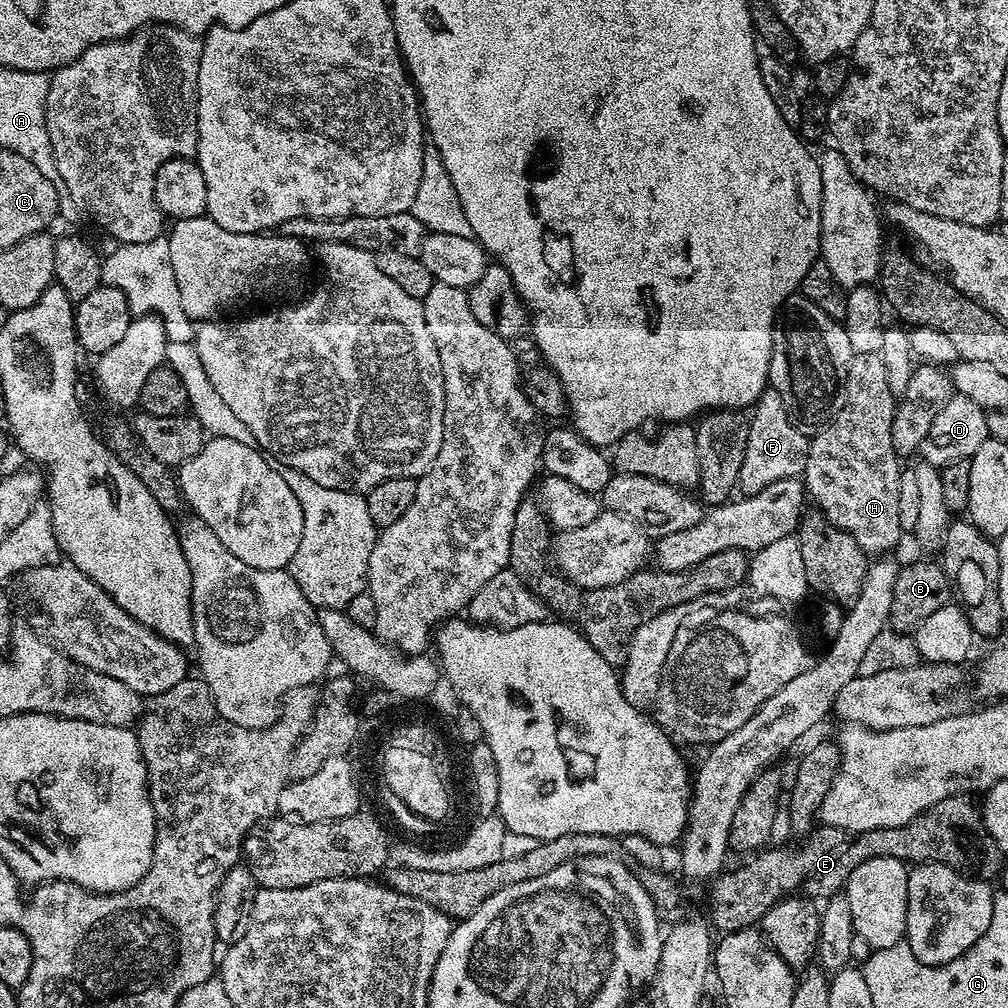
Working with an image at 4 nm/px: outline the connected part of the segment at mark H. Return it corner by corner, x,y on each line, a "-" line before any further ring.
879,352
855,353
846,374
844,404
836,415
808,441
808,457
802,473
807,495
817,504
828,523
841,528
869,557
880,558
902,539
898,522
898,478
902,471
901,457
897,456
892,441
892,423
898,400
886,379
886,362

